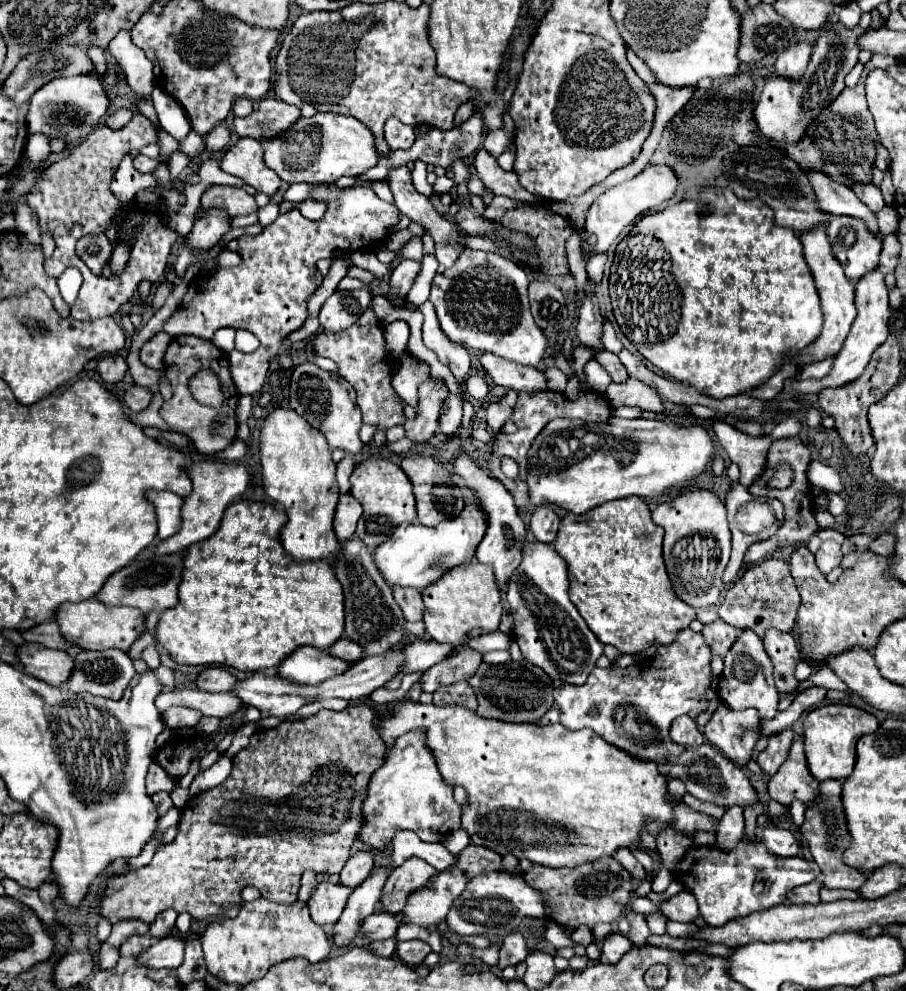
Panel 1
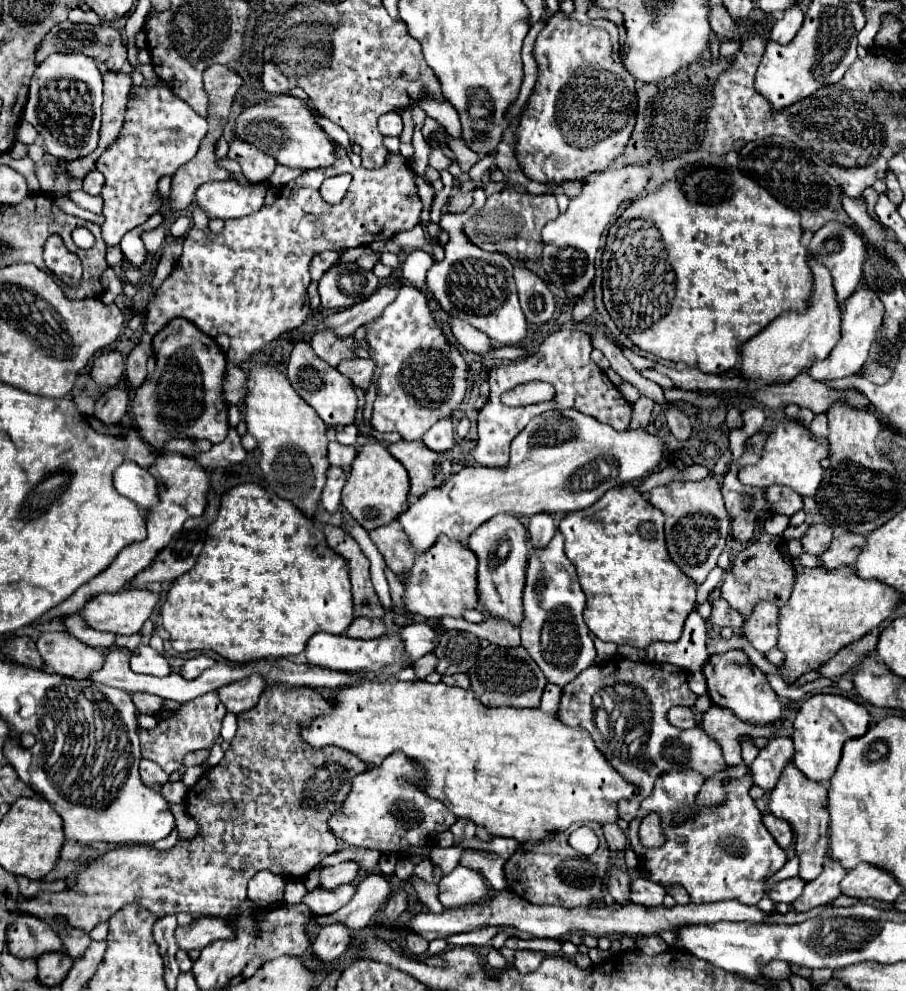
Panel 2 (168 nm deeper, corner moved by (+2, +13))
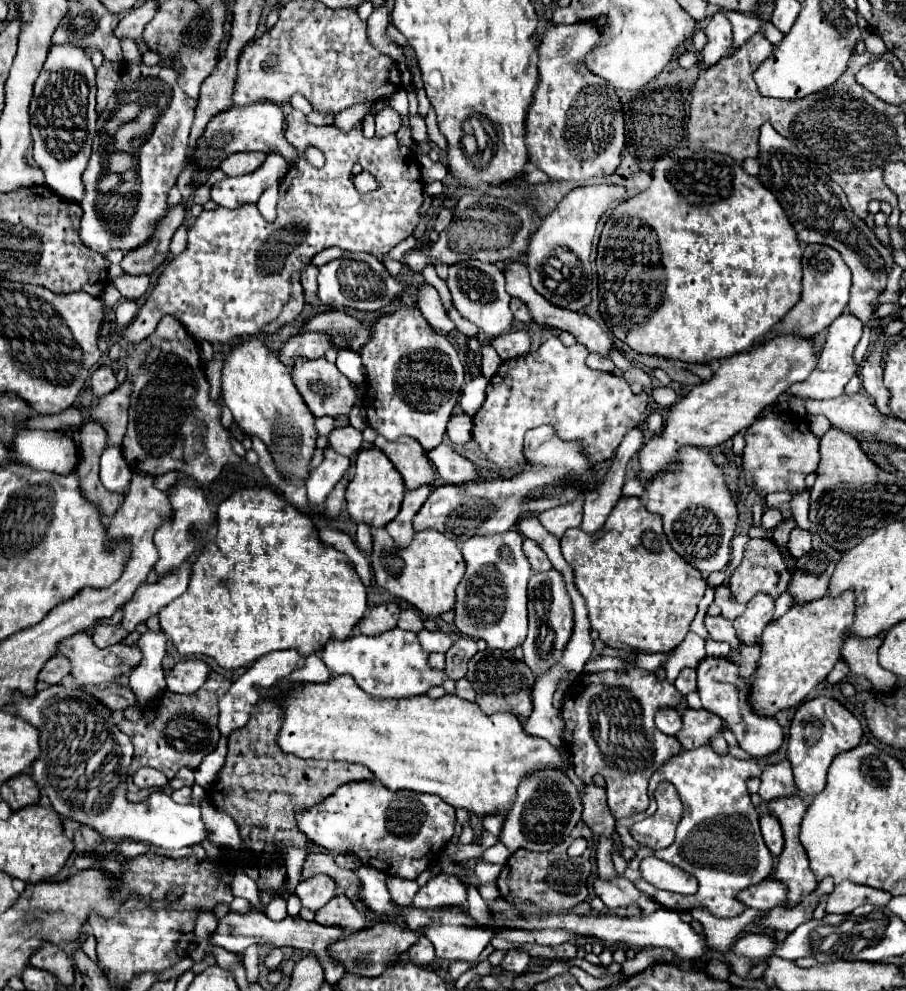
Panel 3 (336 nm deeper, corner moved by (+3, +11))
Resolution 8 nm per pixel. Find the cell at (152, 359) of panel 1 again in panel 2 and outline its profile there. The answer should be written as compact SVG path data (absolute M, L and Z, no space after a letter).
M143 332L139 342L133 346L129 358L127 358L127 378L131 382L133 388L139 388L145 380L145 374L147 374L147 360L151 356L151 340L153 336Z

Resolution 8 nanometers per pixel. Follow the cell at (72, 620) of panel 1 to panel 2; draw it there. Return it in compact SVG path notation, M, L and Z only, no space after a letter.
M123 588L113 594L93 596L79 614L87 626L113 634L137 634L143 622L151 616L159 596L149 590Z

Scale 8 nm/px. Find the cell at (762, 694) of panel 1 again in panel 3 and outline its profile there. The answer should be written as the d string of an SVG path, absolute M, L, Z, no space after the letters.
M704 658L698 666L698 694L702 700L702 708L718 714L734 732L740 748L752 758L752 760L762 760L782 746L784 732L776 720L758 716L752 712L750 702L748 702L748 688L750 682L744 682L738 678L738 668L726 660L726 658Z

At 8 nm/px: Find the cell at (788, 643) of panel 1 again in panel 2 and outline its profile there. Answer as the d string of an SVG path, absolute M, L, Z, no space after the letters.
M759 602L749 620L743 624L745 638L763 654L777 648L779 636L779 608L771 602Z

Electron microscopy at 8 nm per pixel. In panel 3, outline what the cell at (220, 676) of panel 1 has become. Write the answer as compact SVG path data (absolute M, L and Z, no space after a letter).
M180 660L166 674L166 686L176 694L192 694L196 692L208 676L208 666L202 660Z

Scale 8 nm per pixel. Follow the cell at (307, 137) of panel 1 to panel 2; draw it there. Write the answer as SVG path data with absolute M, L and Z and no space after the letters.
M275 96L271 100L261 100L249 108L245 108L235 120L235 134L245 142L257 146L259 150L271 154L279 164L287 168L311 170L311 168L327 168L339 160L337 146L331 136L319 126L313 116L313 106L301 98L293 96Z

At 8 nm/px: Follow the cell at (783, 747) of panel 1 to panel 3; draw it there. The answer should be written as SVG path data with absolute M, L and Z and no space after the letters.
M788 760L774 764L774 766L766 766L760 780L762 780L762 784L760 784L758 796L764 802L788 798L798 790L794 784L794 776L792 776L792 768L790 768Z

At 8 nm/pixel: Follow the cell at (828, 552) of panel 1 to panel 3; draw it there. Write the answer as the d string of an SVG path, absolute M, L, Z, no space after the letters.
M794 528L790 532L790 540L788 540L788 552L794 556L794 558L800 558L804 556L806 552L810 552L812 548L812 534L802 530L802 528Z

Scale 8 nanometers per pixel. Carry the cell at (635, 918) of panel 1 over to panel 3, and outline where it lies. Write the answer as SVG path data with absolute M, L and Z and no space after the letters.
M600 838L598 840L598 846L596 846L596 866L598 866L598 874L602 878L616 876L614 864L612 864L612 848L614 848L614 844L610 842L610 838Z

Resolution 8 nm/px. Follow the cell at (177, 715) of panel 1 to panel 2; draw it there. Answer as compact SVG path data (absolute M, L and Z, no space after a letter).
M137 692L133 698L135 698L135 706L137 706L137 710L141 714L157 714L165 706L165 700L157 698L155 694L141 694L141 692Z

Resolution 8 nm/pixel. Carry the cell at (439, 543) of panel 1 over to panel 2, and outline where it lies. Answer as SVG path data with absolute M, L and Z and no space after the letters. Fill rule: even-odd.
M567 408L567 410L547 410L539 416L535 416L527 428L523 428L511 446L511 462L507 468L487 468L487 466L465 466L461 472L457 472L447 486L439 486L439 490L431 490L431 494L425 494L423 498L415 500L405 512L397 516L397 522L401 524L403 532L407 534L409 546L415 554L425 554L439 536L449 536L451 540L465 542L475 528L479 528L483 522L493 518L501 512L511 514L537 514L537 512L551 512L551 514L563 514L563 512L575 512L585 510L591 504L595 504L607 490L629 484L633 480L647 478L667 456L669 448L667 444L657 436L649 434L647 428L639 430L623 430L617 432L615 428L599 422L597 418L591 418L587 414L581 414L579 410ZM575 472L585 472L585 488L573 490L571 478Z

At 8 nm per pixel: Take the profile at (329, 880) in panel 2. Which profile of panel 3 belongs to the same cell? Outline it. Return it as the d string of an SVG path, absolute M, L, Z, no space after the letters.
M302 880L296 888L296 896L300 898L302 906L316 912L320 910L326 902L330 902L330 898L336 896L336 890L330 888L330 884L322 884L322 880Z

